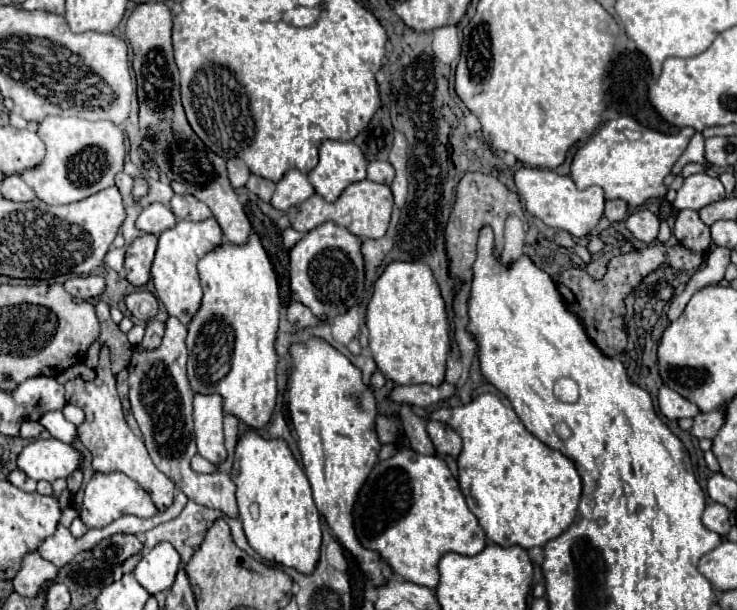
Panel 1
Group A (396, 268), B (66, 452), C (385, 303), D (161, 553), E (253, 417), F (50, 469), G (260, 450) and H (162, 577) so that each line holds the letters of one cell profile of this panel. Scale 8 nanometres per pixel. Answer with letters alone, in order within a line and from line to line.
A C
B F
D H
E
G

